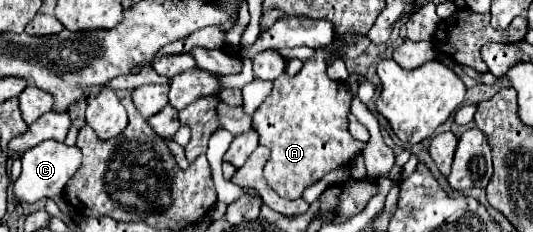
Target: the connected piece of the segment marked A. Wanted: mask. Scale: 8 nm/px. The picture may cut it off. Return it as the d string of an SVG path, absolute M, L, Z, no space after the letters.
M344 33L338 37L338 49L316 49L316 53L304 61L302 71L296 77L282 73L274 81L272 93L252 115L252 127L258 133L260 145L266 145L272 155L264 167L266 181L284 199L298 199L302 191L320 181L328 171L348 165L356 151L362 151L366 143L358 143L348 133L350 93L346 83L332 81L326 75L328 57L342 57L346 45L354 43L356 33Z

